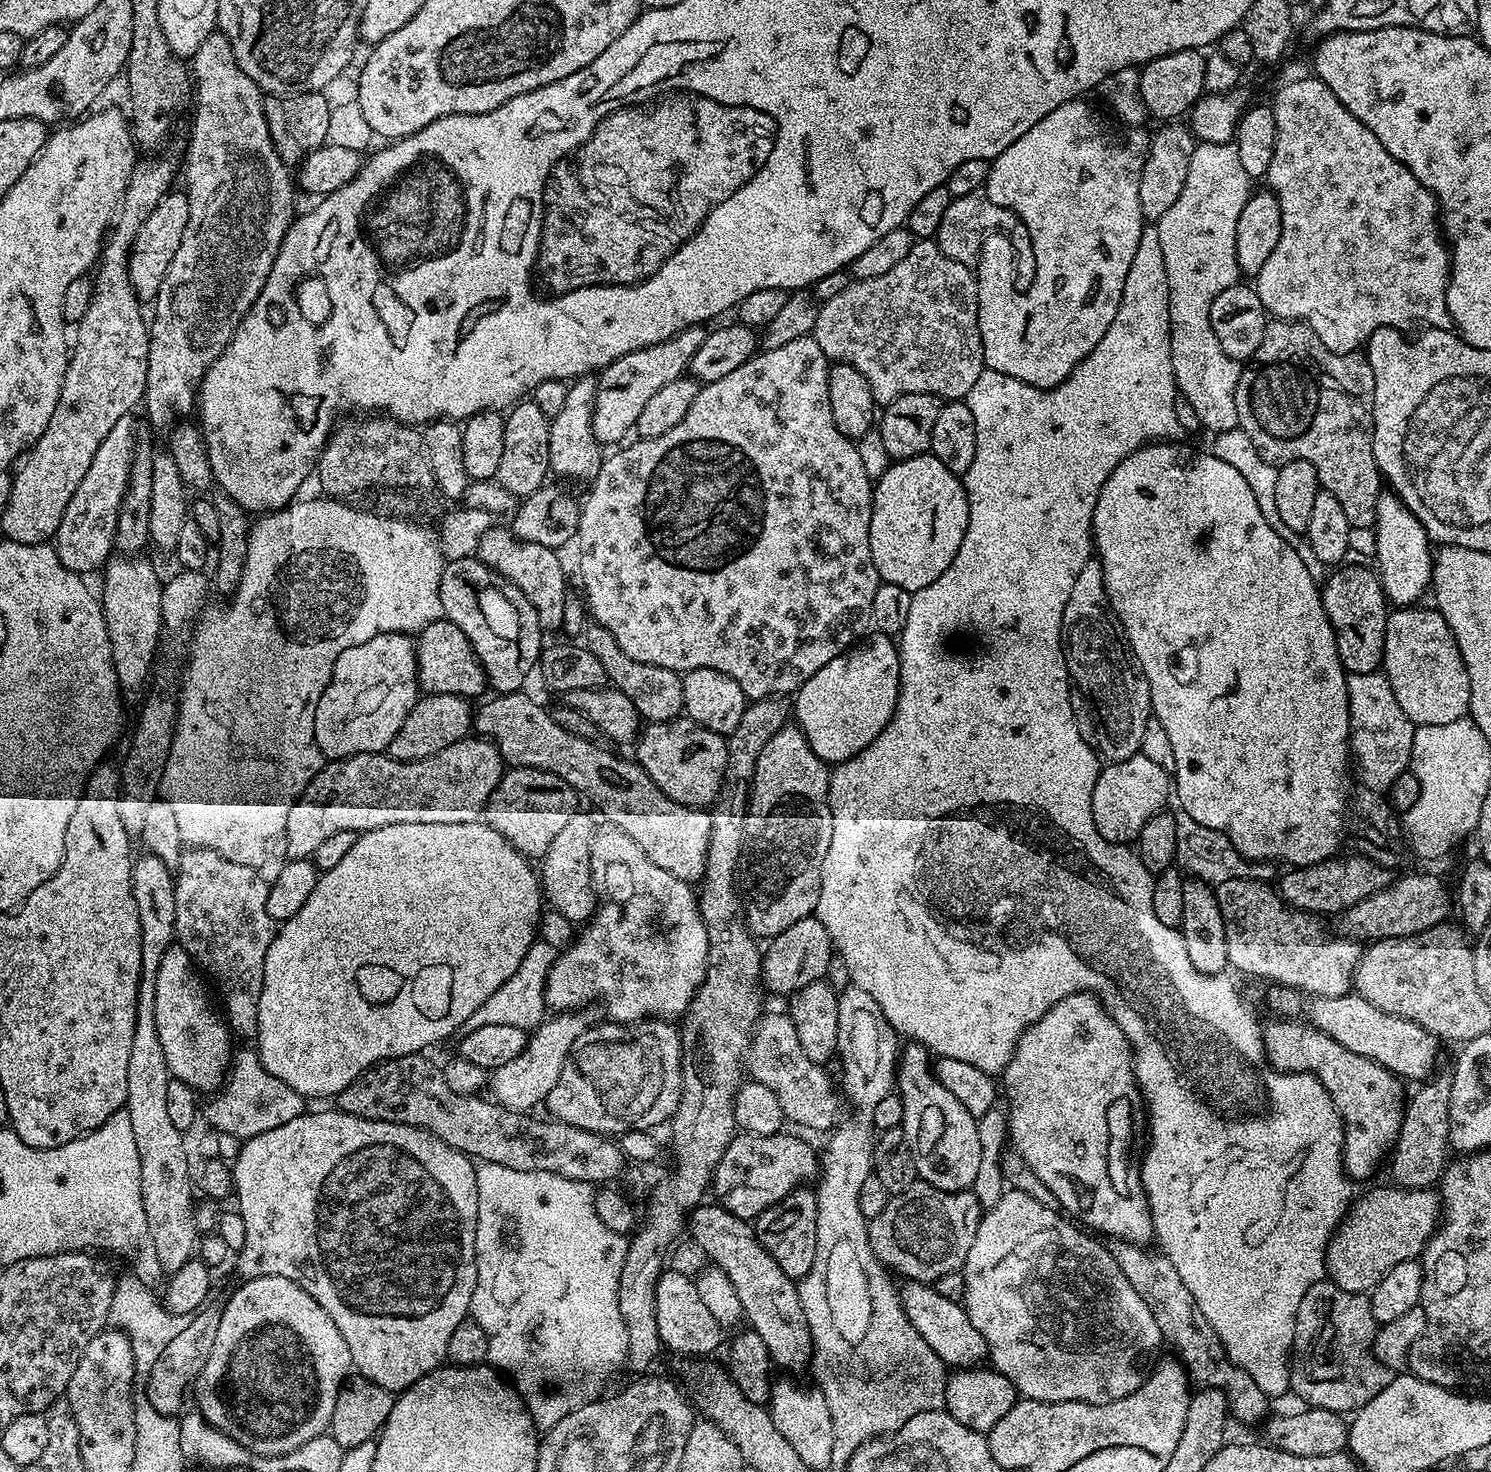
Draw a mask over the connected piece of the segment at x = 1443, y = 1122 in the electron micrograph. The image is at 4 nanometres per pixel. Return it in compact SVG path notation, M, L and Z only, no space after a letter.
M1436 1074L1431 1077L1427 1082L1421 1083L1419 1085L1420 1088L1416 1093L1411 1093L1410 1099L1407 1101L1406 1107L1404 1109L1404 1120L1400 1124L1400 1133L1396 1135L1396 1142L1394 1147L1390 1152L1390 1160L1392 1156L1392 1180L1391 1183L1398 1188L1404 1188L1409 1192L1410 1190L1422 1190L1423 1188L1431 1188L1435 1189L1437 1185L1439 1185L1440 1177L1444 1174L1444 1169L1446 1167L1446 1161L1449 1159L1448 1152L1450 1153L1450 1145L1448 1142L1448 1135L1450 1134L1450 1126L1452 1123L1450 1122L1450 1090L1452 1089L1452 1078L1451 1075L1444 1074L1444 1076L1440 1076L1441 1074Z

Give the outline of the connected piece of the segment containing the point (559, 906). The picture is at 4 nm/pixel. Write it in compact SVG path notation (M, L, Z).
M577 810L574 813L570 822L566 822L566 827L554 837L554 842L550 842L550 850L546 850L538 864L542 896L547 907L562 914L575 926L587 924L596 913L597 905L590 874L590 850L596 841L598 825L597 817L591 811L588 812Z

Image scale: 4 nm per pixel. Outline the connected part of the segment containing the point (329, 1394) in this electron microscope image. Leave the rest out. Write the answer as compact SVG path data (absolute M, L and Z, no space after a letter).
M263 1276L243 1281L239 1286L241 1288L228 1301L223 1301L222 1318L218 1322L218 1335L214 1337L214 1346L206 1358L206 1366L199 1374L194 1404L209 1425L217 1430L223 1429L228 1436L232 1435L240 1444L268 1443L269 1449L267 1451L269 1453L292 1452L302 1447L306 1442L325 1435L329 1431L334 1402L354 1368L350 1346L346 1346L346 1338L342 1338L342 1330L338 1330L338 1326L334 1326L334 1318L330 1318L330 1314L326 1314L326 1310L322 1310L322 1306L318 1306L318 1302L314 1302L314 1298L310 1298L310 1294L306 1294L306 1290L302 1290L302 1286L290 1282L290 1278Z

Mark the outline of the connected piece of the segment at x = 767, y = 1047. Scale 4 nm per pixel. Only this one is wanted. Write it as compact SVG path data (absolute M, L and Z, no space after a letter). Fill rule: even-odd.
M772 1012L769 1014L761 1015L760 1019L756 1022L756 1027L752 1029L750 1033L750 1039L748 1042L748 1050L746 1053L746 1072L751 1079L757 1080L762 1086L770 1086L770 1090L774 1090L774 1094L778 1094L778 1098L782 1102L782 1110L784 1111L785 1117L789 1121L792 1120L796 1124L801 1124L804 1128L828 1128L827 1130L832 1130L841 1123L842 1115L840 1116L840 1100L842 1104L842 1096L839 1091L836 1092L832 1089L832 1084L828 1081L828 1076L824 1073L825 1069L819 1064L810 1062L810 1058L806 1058L806 1054L802 1050L802 1042L798 1042L798 1030L794 1030L794 1022L792 1021L791 1015L785 1014L784 1016L780 1012Z

